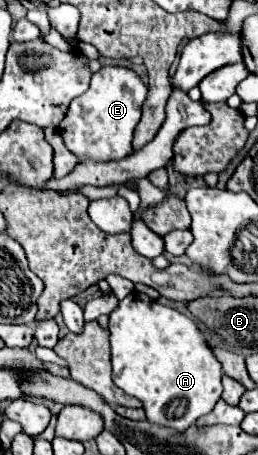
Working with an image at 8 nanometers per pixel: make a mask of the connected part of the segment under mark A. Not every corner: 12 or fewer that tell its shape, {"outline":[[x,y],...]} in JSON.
{"outline":[[132,292],[110,314],[112,380],[184,432],[222,396],[196,322]]}

